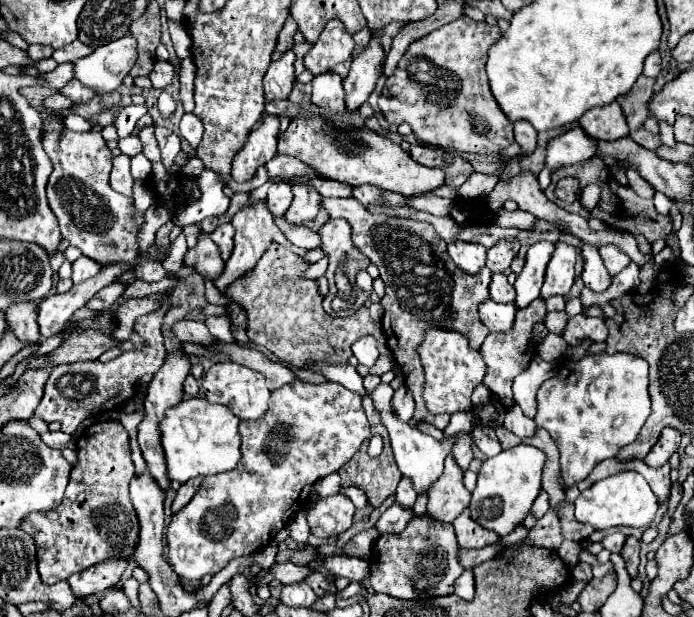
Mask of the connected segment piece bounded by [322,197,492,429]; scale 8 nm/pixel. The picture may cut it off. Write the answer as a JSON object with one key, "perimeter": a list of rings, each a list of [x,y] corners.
{"perimeter":[[[322,197],[322,209],[328,213],[328,217],[342,217],[352,225],[354,237],[360,237],[360,245],[356,245],[372,263],[378,265],[380,269],[380,277],[386,283],[386,295],[382,297],[382,307],[384,307],[384,317],[382,317],[382,325],[384,325],[384,335],[386,335],[386,343],[394,355],[394,359],[398,361],[398,365],[402,367],[404,379],[406,379],[406,387],[412,391],[414,401],[416,401],[416,411],[412,417],[412,425],[416,421],[426,421],[436,425],[438,429],[444,429],[450,421],[450,415],[432,415],[424,403],[424,369],[420,363],[420,355],[418,355],[418,347],[426,337],[428,329],[452,329],[456,333],[462,333],[468,337],[470,347],[478,349],[486,335],[488,329],[482,325],[480,315],[478,315],[478,305],[482,305],[484,301],[490,299],[488,293],[488,285],[492,279],[492,273],[484,267],[480,269],[480,273],[476,275],[466,275],[464,271],[460,271],[458,267],[454,267],[454,261],[448,257],[446,251],[446,241],[440,239],[434,231],[434,227],[430,223],[422,223],[422,221],[412,221],[412,219],[398,219],[398,217],[384,217],[384,215],[376,215],[374,221],[374,213],[370,213],[368,209],[364,209],[354,197]]]}

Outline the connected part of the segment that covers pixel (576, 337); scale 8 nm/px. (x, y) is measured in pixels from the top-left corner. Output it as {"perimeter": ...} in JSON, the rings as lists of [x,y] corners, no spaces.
{"perimeter":[[[574,315],[568,319],[566,329],[562,333],[562,337],[566,339],[568,345],[578,345],[582,339],[590,337],[594,341],[606,341],[608,337],[608,327],[604,323],[604,319],[596,319],[596,317],[588,317],[588,315]]]}

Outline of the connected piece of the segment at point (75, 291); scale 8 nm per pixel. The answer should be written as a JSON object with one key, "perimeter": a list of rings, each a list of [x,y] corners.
{"perimeter":[[[110,265],[108,269],[102,267],[102,271],[80,283],[80,285],[72,285],[70,291],[66,293],[56,293],[56,295],[48,295],[44,301],[38,303],[38,325],[40,325],[40,333],[44,339],[58,335],[66,321],[80,309],[84,307],[102,287],[106,287],[108,283],[114,283],[118,275],[122,275],[124,271],[128,271],[130,265]]]}

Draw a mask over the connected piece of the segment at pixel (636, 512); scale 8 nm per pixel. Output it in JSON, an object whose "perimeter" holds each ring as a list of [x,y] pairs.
{"perimeter":[[[622,471],[584,489],[574,501],[574,505],[576,505],[576,519],[580,523],[592,525],[596,531],[606,531],[618,525],[646,529],[656,515],[658,497],[652,493],[650,485],[638,471]]]}

